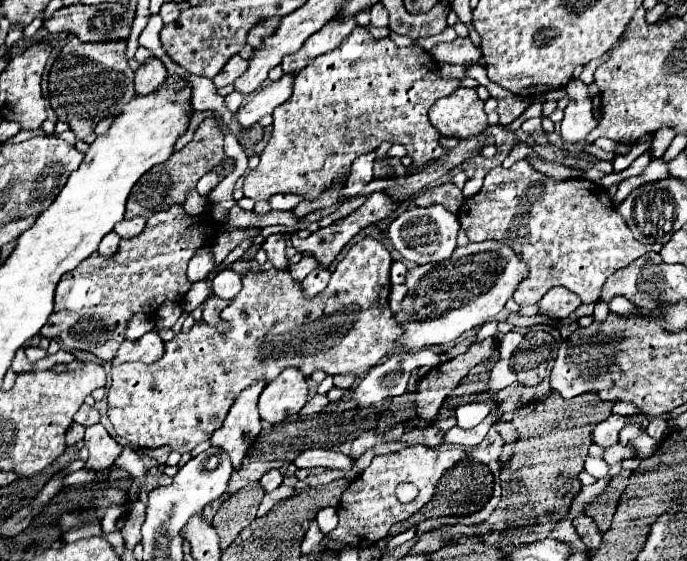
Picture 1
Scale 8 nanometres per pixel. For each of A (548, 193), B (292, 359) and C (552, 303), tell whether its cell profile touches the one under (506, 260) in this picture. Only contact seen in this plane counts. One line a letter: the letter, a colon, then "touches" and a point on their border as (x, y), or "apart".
A: touches (514, 251)
B: touches (401, 326)
C: apart

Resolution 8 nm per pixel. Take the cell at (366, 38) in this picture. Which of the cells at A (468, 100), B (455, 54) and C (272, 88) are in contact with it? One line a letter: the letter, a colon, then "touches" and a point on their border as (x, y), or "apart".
A: touches (432, 105)
B: touches (432, 58)
C: touches (289, 97)

